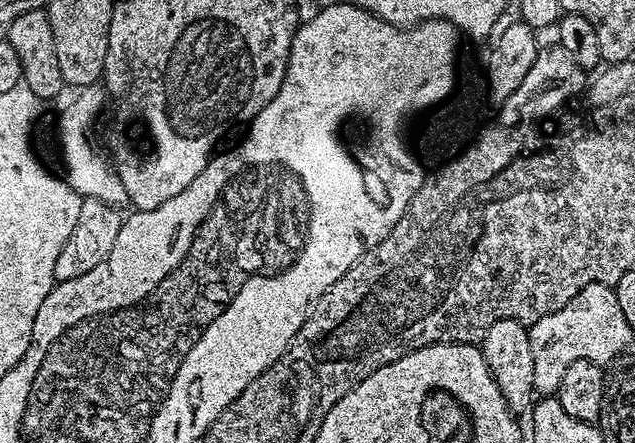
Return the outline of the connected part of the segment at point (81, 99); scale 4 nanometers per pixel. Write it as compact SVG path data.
M102 85L82 87L81 92L67 106L67 114L59 118L59 138L63 141L63 162L67 165L66 177L71 183L71 187L84 198L96 198L107 206L116 208L122 207L127 202L125 184L115 175L114 169L107 166L91 151L91 146L87 143L87 134L83 131L83 118L95 118L99 114L99 109L105 106L105 90Z

